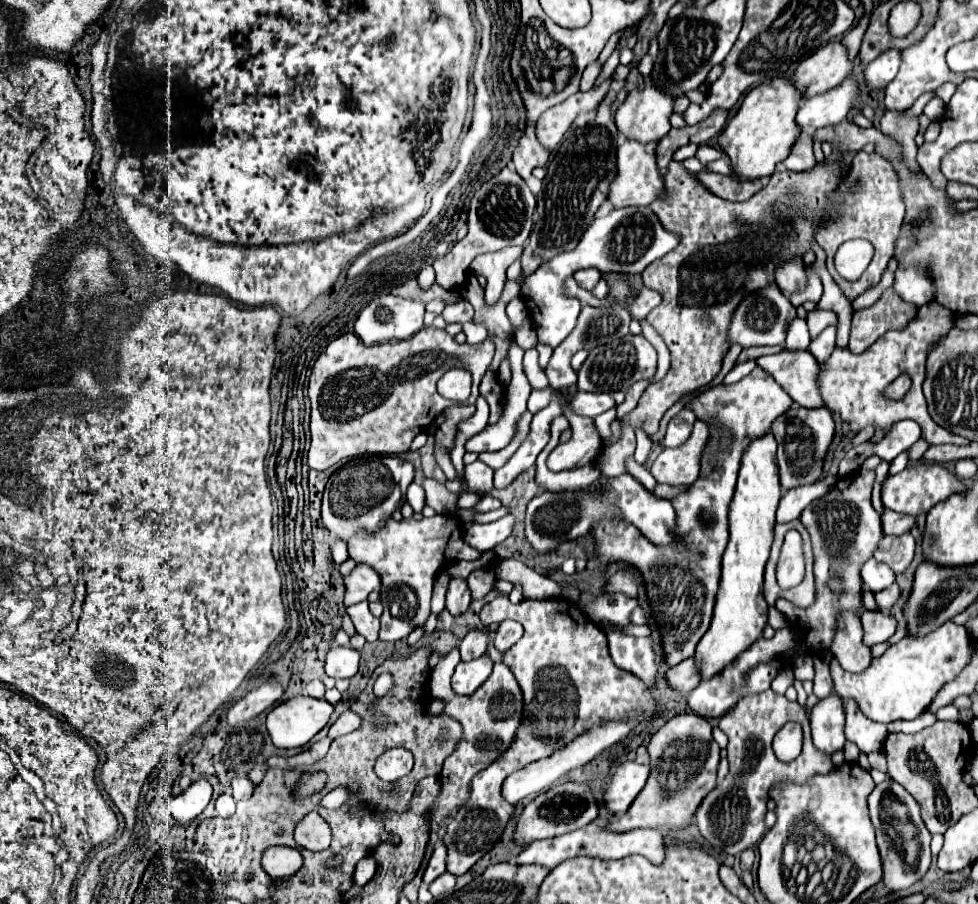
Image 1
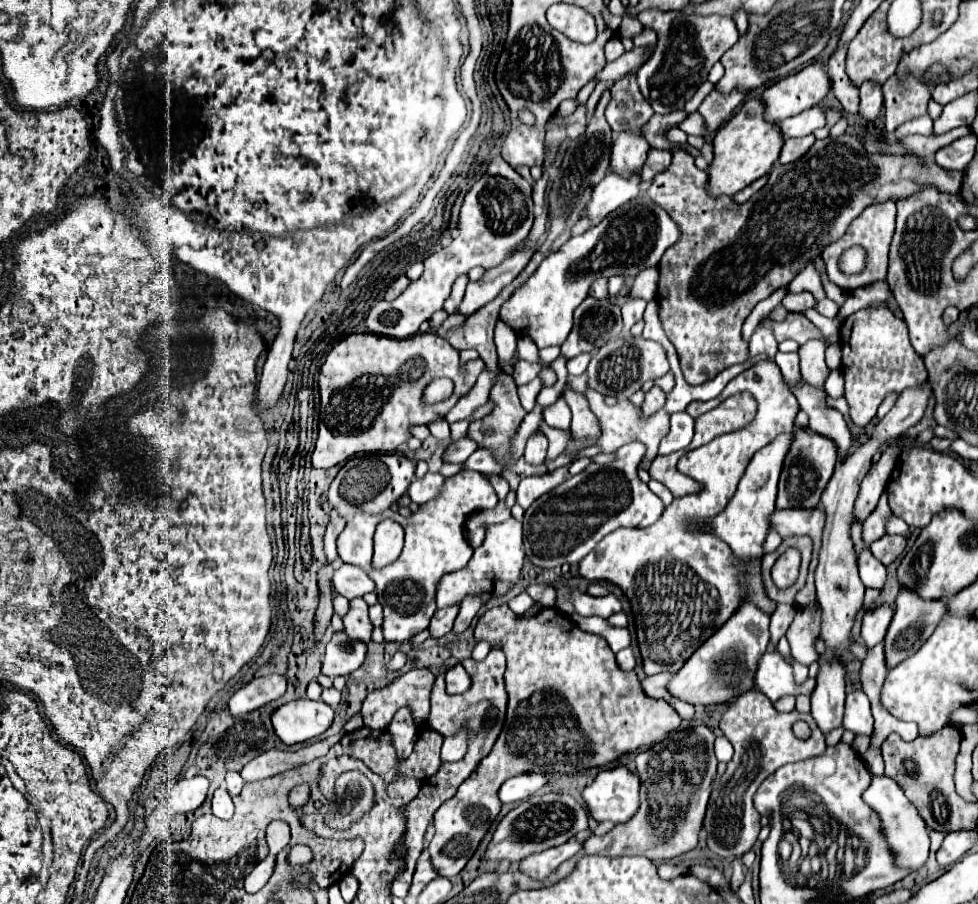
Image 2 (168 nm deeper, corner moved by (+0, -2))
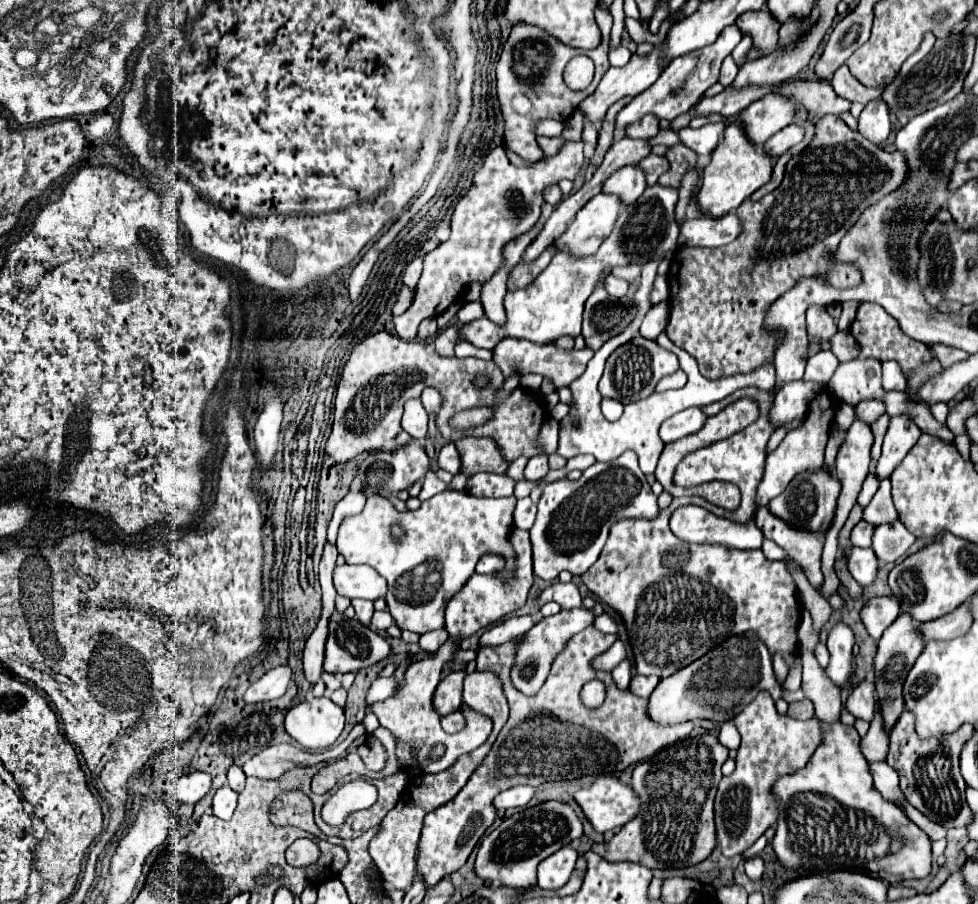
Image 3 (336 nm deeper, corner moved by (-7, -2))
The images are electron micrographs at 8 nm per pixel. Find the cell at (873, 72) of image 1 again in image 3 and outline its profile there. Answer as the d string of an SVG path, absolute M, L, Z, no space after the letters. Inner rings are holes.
M881 98L869 102L865 110L859 116L857 130L861 136L875 144L883 144L887 136L891 134L891 122L889 122L889 108L883 104Z

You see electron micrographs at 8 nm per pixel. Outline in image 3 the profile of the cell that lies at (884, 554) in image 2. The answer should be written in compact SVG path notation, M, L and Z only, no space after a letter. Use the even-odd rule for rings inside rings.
M899 522L893 524L881 524L875 526L873 534L873 550L879 560L883 562L895 562L899 560L915 542L915 536Z

